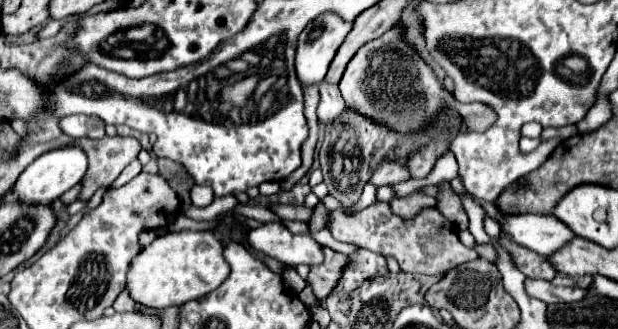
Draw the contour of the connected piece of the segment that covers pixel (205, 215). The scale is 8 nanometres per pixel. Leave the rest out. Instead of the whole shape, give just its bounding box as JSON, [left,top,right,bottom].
[185,196,237,221]

